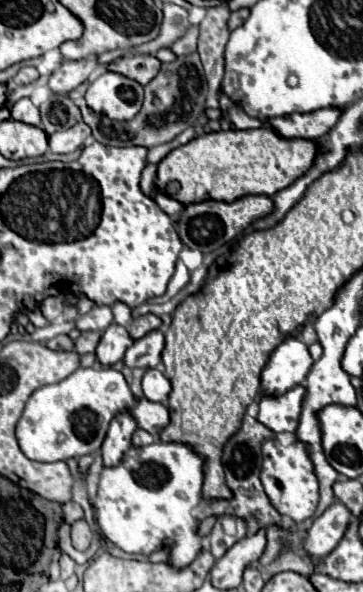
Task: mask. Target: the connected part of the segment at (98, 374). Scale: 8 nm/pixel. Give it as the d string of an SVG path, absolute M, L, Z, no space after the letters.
M110 366L78 368L68 378L42 386L30 396L16 426L16 438L22 452L36 462L80 458L84 454L96 456L112 418L128 412L134 404L136 400L122 372Z

